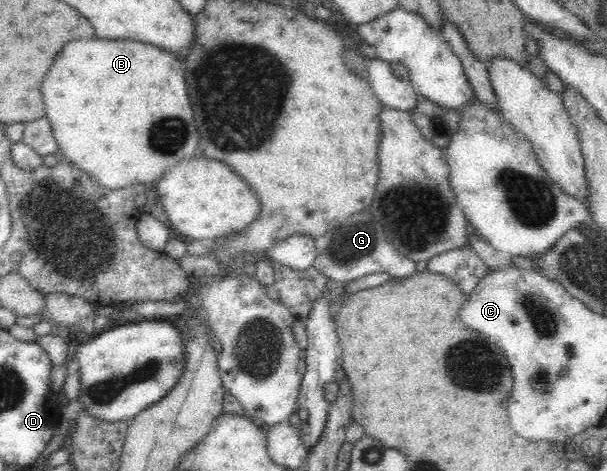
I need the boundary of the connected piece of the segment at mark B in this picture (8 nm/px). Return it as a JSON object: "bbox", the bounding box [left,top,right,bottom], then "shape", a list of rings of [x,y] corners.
{"bbox":[42,40,198,189],"shape":[[[136,40],[68,41],[42,81],[42,99],[59,156],[104,188],[120,189],[134,184],[151,186],[164,177],[172,165],[194,157],[198,133],[180,63],[174,53],[156,45]]]}

